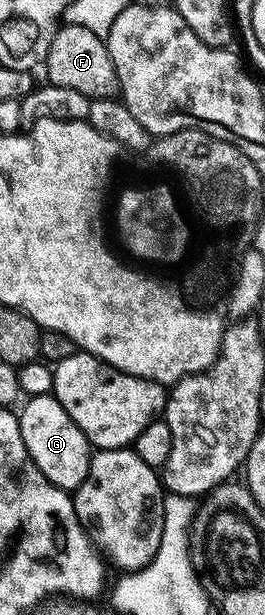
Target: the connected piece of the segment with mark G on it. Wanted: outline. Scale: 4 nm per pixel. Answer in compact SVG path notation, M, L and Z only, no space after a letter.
M53 393L36 394L27 397L17 411L20 436L24 436L26 454L32 456L36 468L44 472L46 479L67 492L78 489L78 485L88 476L92 447L90 442L76 428L76 420L64 412L64 404L54 398Z

